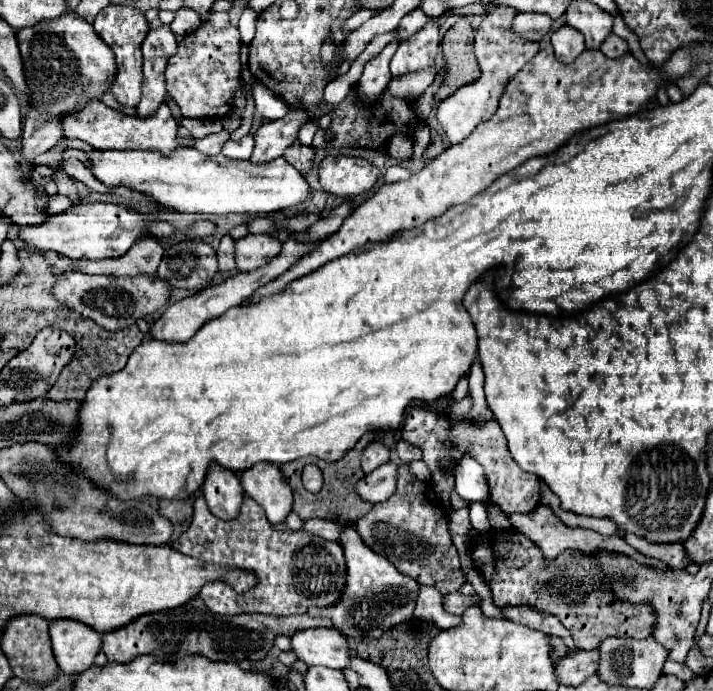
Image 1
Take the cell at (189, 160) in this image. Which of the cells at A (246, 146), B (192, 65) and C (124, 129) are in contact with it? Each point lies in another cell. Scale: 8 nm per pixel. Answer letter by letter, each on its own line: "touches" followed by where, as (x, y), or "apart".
A: touches (234, 158)
B: apart
C: touches (139, 150)

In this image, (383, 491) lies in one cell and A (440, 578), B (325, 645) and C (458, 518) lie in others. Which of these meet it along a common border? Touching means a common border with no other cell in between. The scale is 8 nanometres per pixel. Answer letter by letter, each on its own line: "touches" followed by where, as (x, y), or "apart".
A: touches (394, 489)
B: apart
C: apart

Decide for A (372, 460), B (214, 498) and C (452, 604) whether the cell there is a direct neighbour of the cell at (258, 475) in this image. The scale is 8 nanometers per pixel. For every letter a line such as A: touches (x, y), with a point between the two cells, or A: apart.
A: apart
B: touches (240, 483)
C: apart

